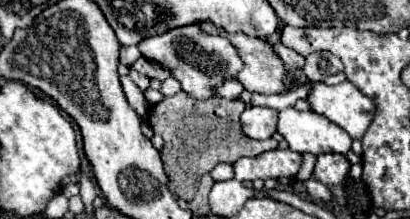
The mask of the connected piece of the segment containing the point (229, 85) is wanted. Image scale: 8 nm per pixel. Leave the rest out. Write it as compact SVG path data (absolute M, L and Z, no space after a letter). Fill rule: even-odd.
M232 79L232 81L226 81L226 83L222 83L222 89L218 87L218 95L222 93L222 97L224 99L238 99L240 97L240 93L242 93L242 85L236 81L236 79Z

